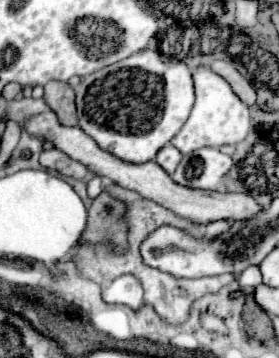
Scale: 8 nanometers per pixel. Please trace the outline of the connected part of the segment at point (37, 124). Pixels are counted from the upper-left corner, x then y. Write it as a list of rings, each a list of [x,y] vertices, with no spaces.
[[[46,110],[46,112],[38,114],[36,118],[32,118],[26,128],[28,128],[28,132],[38,134],[40,138],[52,142],[58,150],[66,152],[70,158],[74,158],[74,160],[82,162],[84,166],[88,166],[90,172],[102,174],[102,176],[110,178],[114,184],[120,184],[120,186],[130,188],[130,190],[136,190],[144,198],[152,198],[154,202],[162,204],[164,208],[168,208],[174,214],[178,214],[182,218],[188,218],[192,222],[208,224],[208,222],[222,220],[222,218],[226,218],[226,220],[250,218],[254,212],[260,210],[260,206],[250,196],[244,198],[244,194],[220,194],[220,192],[212,192],[212,190],[194,190],[194,188],[180,186],[156,162],[146,162],[146,164],[122,162],[120,158],[114,158],[110,152],[100,150],[98,144],[84,130],[80,130],[78,126],[74,126],[74,128],[62,126],[52,110]]]

